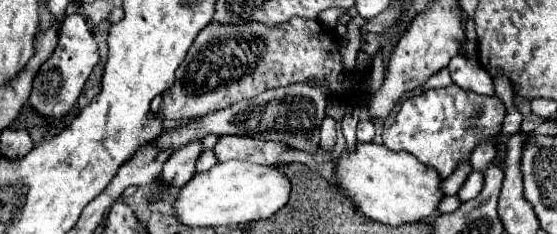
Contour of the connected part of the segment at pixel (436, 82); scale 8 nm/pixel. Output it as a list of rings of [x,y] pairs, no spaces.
[[[442,68],[440,72],[436,72],[426,84],[422,84],[424,90],[430,90],[430,88],[440,88],[440,86],[448,86],[452,84],[452,78],[450,78],[450,72],[448,68]]]

